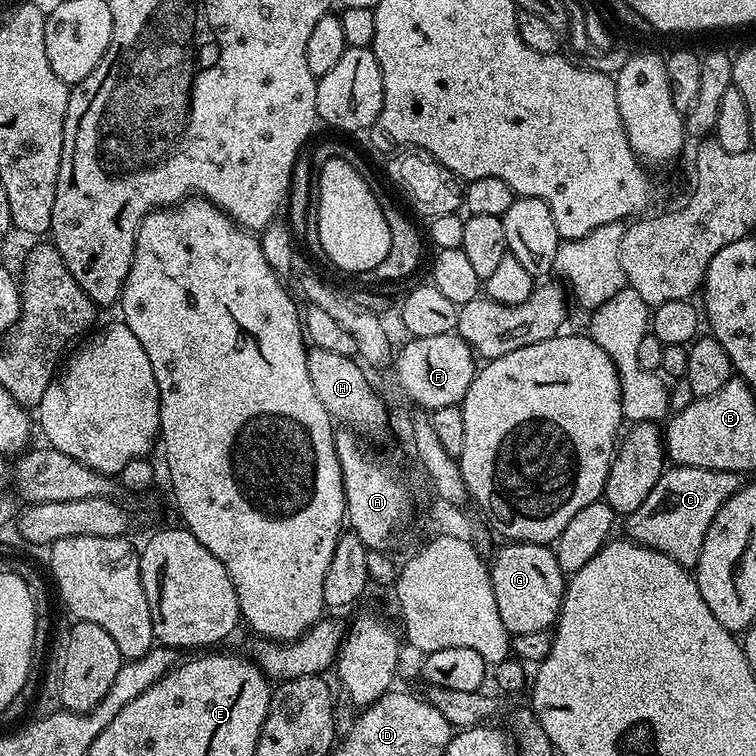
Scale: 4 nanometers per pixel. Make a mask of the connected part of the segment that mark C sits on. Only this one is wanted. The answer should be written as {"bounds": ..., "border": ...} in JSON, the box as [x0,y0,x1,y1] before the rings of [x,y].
{"bounds":[626,466,742,569],"border":[[[672,466],[658,478],[638,510],[626,516],[627,539],[674,558],[683,568],[695,569],[702,554],[702,542],[710,530],[710,522],[721,506],[742,486],[739,472],[715,472],[709,468]]]}

